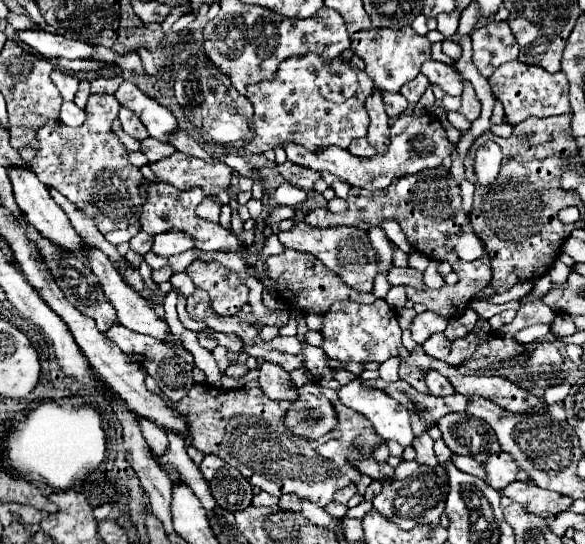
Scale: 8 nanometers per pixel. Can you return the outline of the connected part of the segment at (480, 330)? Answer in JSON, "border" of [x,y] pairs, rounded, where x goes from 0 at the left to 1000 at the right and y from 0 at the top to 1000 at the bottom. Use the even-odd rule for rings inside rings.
{"border":[[[819,588],[815,599],[812,599],[798,618],[791,618],[791,621],[785,621],[785,625],[774,625],[768,658],[764,658],[761,665],[781,673],[791,658],[805,654],[805,651],[812,647],[812,636],[819,632],[819,625],[826,625],[826,614],[832,614],[832,607],[839,607],[836,592],[832,592],[832,588]]]}

